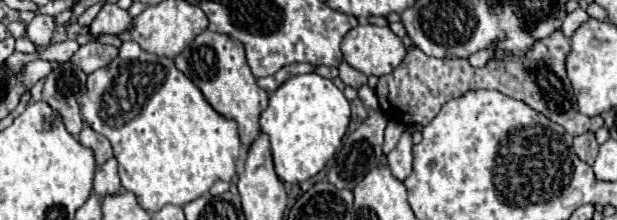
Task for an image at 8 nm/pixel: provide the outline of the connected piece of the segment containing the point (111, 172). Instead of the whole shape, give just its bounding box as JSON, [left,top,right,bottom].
[94,158,122,198]

